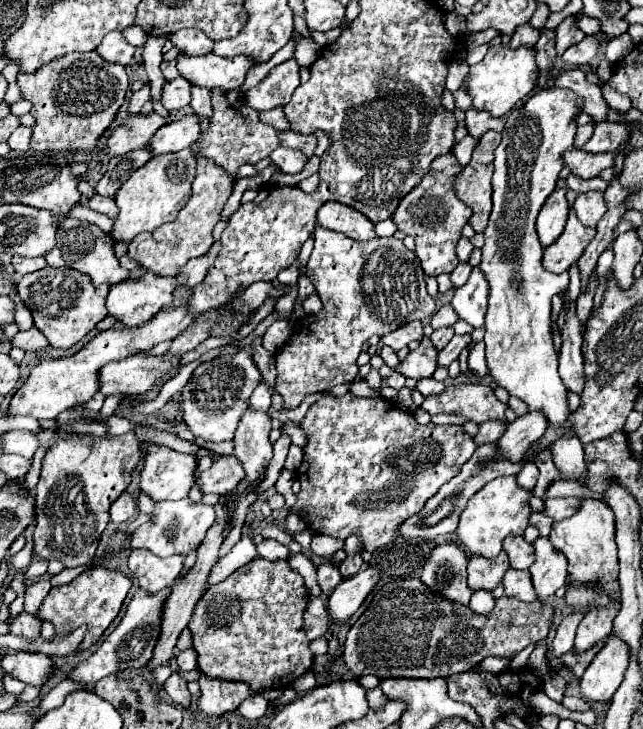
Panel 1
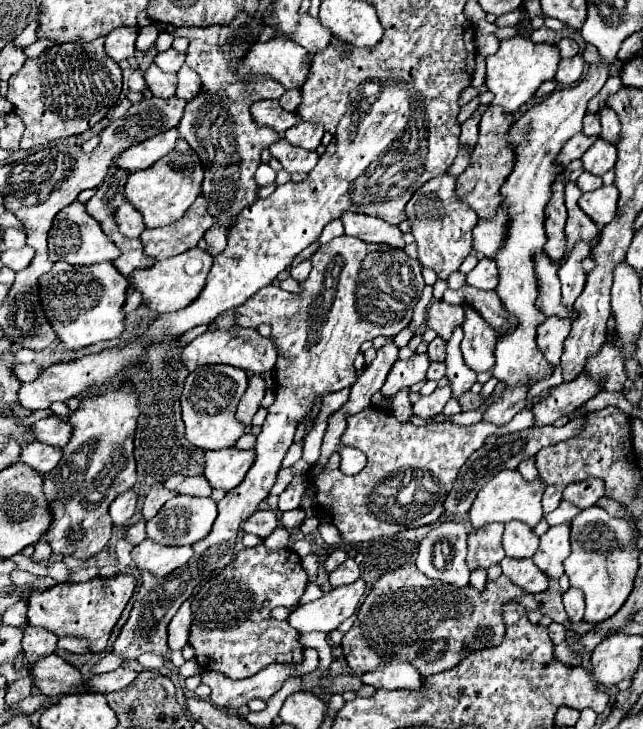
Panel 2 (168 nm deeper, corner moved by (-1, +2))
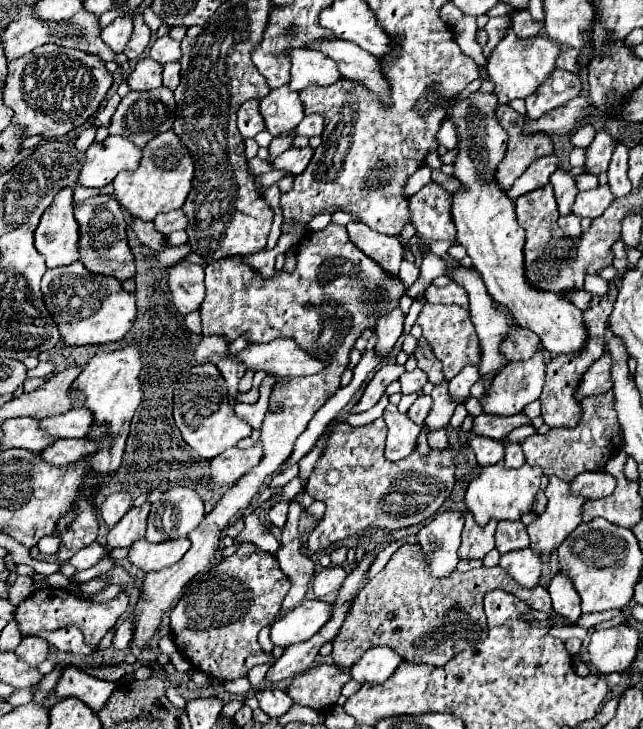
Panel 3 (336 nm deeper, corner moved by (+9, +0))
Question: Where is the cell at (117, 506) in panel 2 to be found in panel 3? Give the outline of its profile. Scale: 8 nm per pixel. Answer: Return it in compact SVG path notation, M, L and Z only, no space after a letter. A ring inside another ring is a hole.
M114 492L110 494L104 504L100 506L100 514L102 514L102 520L112 528L114 524L120 522L120 518L132 508L132 500L130 500L130 494L128 492Z

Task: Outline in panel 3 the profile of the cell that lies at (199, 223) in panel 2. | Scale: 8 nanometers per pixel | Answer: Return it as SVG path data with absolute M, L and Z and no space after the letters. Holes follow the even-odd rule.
M172 210L172 212L166 212L166 214L158 214L158 216L154 218L154 228L156 228L164 238L168 238L172 232L186 230L186 228L188 228L188 218L184 216L182 210Z

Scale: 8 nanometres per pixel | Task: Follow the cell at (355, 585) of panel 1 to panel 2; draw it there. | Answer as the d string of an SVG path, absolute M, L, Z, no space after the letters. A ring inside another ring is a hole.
M358 578L356 582L340 586L314 602L298 606L298 610L294 610L288 616L288 624L300 634L314 630L330 634L346 618L354 614L362 594L364 594L364 580Z

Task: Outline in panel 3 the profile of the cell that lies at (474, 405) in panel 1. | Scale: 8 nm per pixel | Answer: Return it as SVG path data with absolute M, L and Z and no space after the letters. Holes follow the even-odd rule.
M420 394L418 400L410 406L408 418L410 418L414 424L422 426L424 420L426 420L426 416L428 416L428 412L430 412L430 408L432 408L432 398L426 396L426 394Z

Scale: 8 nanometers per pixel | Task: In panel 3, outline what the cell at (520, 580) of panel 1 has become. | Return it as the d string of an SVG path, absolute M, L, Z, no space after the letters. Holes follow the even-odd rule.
M530 548L502 554L500 556L500 568L506 570L524 588L532 588L532 586L540 584L542 562L540 562L538 554L532 552Z

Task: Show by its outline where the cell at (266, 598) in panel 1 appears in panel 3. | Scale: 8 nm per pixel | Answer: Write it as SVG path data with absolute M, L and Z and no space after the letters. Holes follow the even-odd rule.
M242 544L232 556L224 558L220 564L212 566L208 572L198 574L186 586L184 594L180 596L176 608L170 614L174 644L178 646L182 656L188 656L190 664L196 670L200 670L220 682L242 678L254 666L270 664L274 660L272 652L264 652L260 648L258 632L276 620L282 600L290 588L292 588L292 580L288 580L288 576L284 576L284 572L276 564L274 554L268 554L254 544Z

